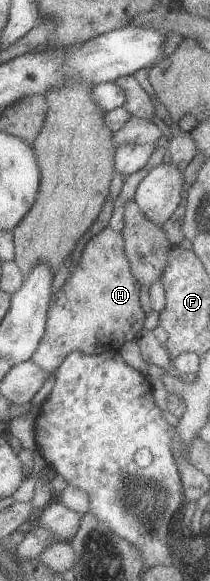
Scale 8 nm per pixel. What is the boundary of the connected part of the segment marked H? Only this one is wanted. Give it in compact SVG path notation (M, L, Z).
M107 226L86 243L76 270L59 290L56 302L50 305L47 333L32 360L41 369L55 372L73 351L85 351L89 355L95 355L109 349L119 351L127 341L137 341L139 333L145 327L147 315L142 303L141 288L140 280L132 270L124 234Z

